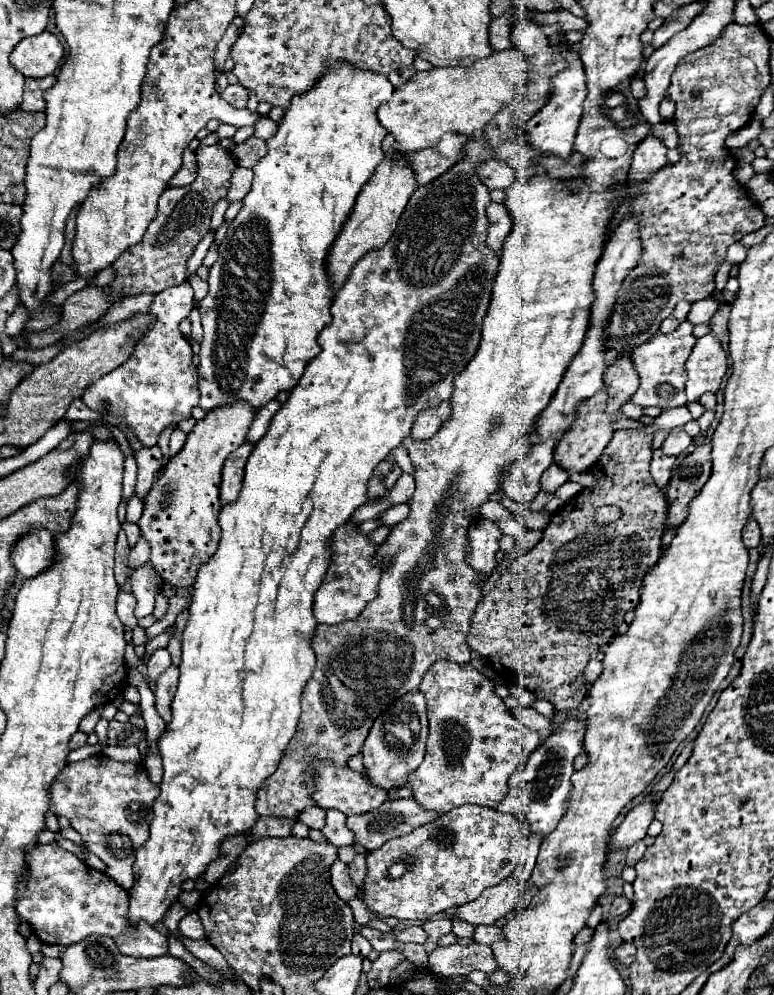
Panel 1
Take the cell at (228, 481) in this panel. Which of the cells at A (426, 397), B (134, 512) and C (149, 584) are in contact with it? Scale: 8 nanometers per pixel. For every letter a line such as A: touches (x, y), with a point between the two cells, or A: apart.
A: touches (242, 479)
B: apart
C: apart

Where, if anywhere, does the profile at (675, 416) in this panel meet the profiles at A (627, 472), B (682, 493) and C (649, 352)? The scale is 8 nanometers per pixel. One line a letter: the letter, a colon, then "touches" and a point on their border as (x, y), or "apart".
A: touches (645, 431)
B: apart
C: touches (675, 407)

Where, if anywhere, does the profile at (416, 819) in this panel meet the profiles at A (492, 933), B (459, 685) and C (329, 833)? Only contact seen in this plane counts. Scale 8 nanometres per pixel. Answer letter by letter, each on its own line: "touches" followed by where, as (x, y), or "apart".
A: apart
B: touches (424, 807)
C: touches (349, 828)

